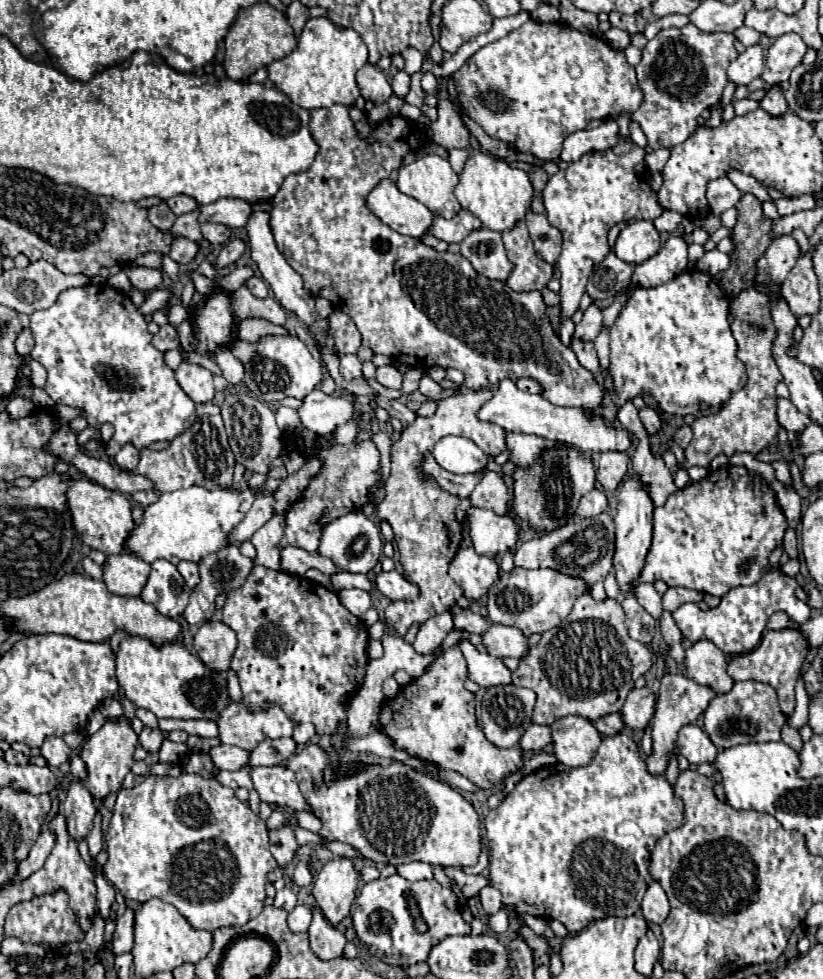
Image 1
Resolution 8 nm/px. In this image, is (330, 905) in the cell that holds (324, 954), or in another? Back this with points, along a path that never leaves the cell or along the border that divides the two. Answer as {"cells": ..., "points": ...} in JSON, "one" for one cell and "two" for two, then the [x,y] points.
{"cells":"two","points":[[317,906],[321,909],[321,912],[323,913],[325,920],[327,920],[327,922],[331,926],[339,927]]}

